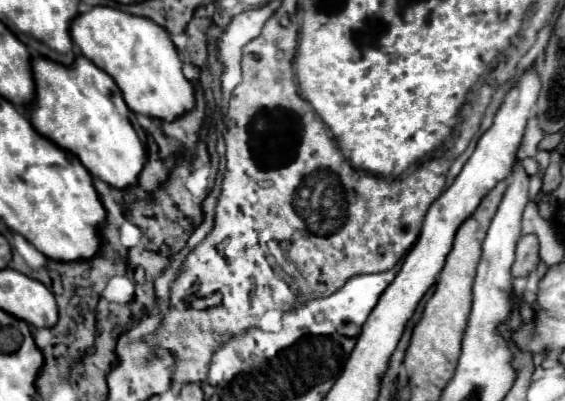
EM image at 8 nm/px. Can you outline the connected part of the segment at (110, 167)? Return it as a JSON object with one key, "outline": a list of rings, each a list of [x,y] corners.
{"outline":[[[37,56],[31,60],[31,70],[33,70],[37,96],[29,104],[29,120],[35,126],[35,130],[39,134],[43,134],[45,138],[53,140],[59,148],[75,154],[91,174],[97,174],[109,186],[127,188],[129,184],[135,184],[137,176],[145,164],[145,146],[133,128],[131,110],[127,108],[127,104],[121,96],[121,90],[117,88],[113,78],[109,74],[105,74],[103,70],[99,70],[85,56],[77,56],[71,66],[63,66],[49,58]]]}

